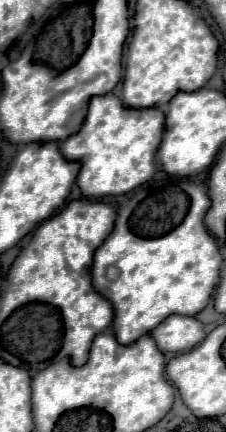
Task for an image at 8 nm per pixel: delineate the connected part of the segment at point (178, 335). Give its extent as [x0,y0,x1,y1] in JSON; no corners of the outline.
[151,314,205,352]

